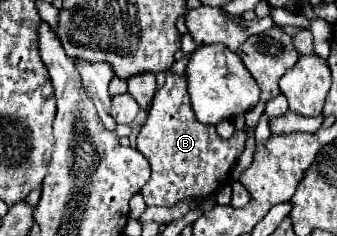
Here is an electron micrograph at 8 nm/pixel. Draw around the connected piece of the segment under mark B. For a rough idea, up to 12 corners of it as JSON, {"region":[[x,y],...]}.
{"region":[[167,75],[135,147],[145,203],[207,199],[229,183],[247,133],[197,123]]}

